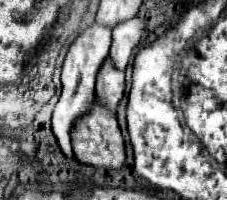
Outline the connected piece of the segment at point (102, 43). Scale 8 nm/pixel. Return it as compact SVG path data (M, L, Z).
M92 21L70 45L68 55L64 59L62 67L62 93L58 99L58 105L52 115L52 131L60 143L60 149L66 157L74 157L72 145L70 145L70 129L74 127L74 119L78 119L82 113L88 111L88 107L94 101L94 83L96 83L96 73L102 65L102 61L108 57L110 51L110 35L112 29L106 25L100 25L98 21Z

